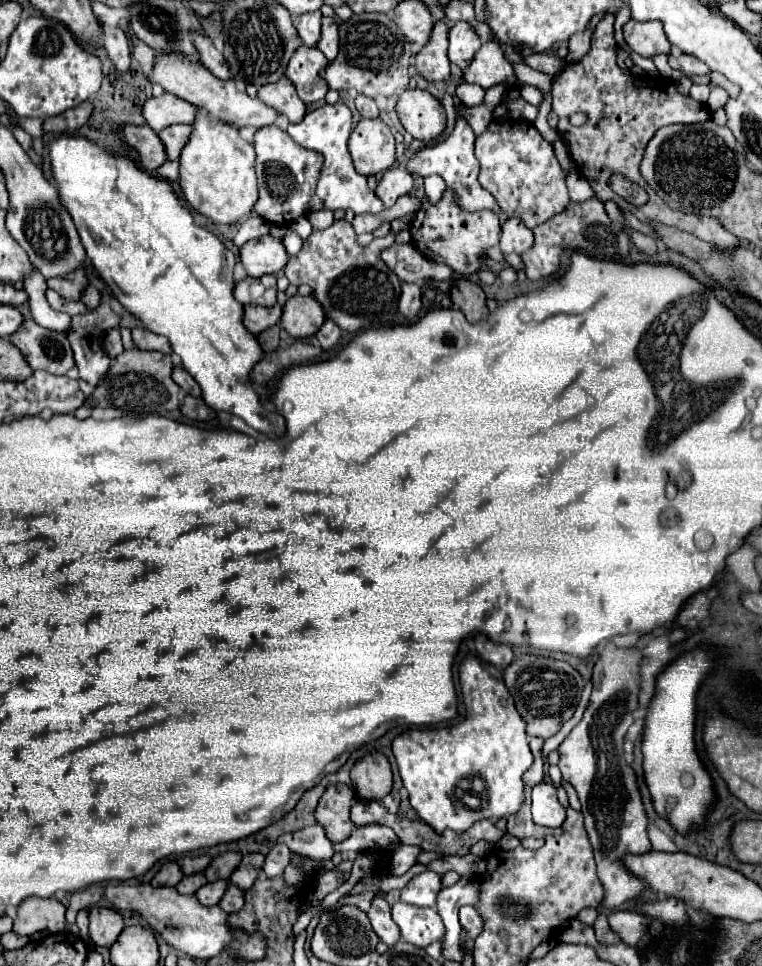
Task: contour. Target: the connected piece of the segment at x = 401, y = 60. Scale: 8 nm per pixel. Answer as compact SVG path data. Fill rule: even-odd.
M354 14L340 24L338 56L322 70L322 78L332 90L356 90L370 98L394 96L408 88L410 42L386 14Z

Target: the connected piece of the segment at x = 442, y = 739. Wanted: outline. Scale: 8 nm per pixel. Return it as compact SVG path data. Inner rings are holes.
M468 654L460 666L460 686L466 706L466 720L450 728L408 730L392 742L392 752L396 756L404 788L410 794L410 804L416 810L416 814L438 834L442 834L446 828L454 832L466 832L478 820L498 820L516 814L524 804L522 776L532 764L532 752L528 748L524 732L526 724L520 718L508 688L504 686L502 672L486 664L480 656Z

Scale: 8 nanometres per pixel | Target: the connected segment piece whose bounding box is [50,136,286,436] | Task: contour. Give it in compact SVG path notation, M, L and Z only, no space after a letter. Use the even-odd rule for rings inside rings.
M60 136L50 142L50 164L54 180L58 182L60 200L78 228L88 260L98 276L102 276L114 290L112 294L120 300L120 304L138 316L150 332L162 334L170 340L174 354L180 356L182 366L200 384L202 398L210 408L242 418L256 432L282 436L286 426L284 418L280 414L264 412L248 380L250 370L258 358L262 358L262 348L254 334L244 328L244 306L232 296L232 268L236 264L234 252L226 248L214 232L194 222L190 210L182 206L164 178L138 168L128 155L104 152L88 138Z

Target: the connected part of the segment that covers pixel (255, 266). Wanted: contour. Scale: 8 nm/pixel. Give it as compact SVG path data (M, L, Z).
M266 234L258 240L250 240L240 248L240 262L248 276L260 278L264 274L280 272L288 262L288 252L282 240Z

